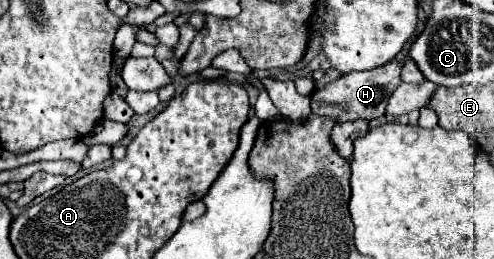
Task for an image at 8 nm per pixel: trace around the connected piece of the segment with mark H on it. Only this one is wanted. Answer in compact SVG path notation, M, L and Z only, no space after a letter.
M391 62L391 64L367 70L367 72L343 74L341 78L333 80L325 88L311 94L311 112L325 116L325 118L333 118L337 124L357 120L357 118L361 120L379 118L385 112L391 92L401 82L401 66L403 62Z

